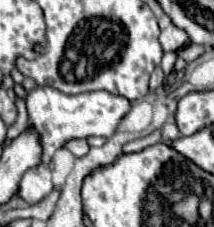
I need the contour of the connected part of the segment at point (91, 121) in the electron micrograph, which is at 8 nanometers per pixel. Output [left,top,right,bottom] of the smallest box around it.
[26,87,132,163]

